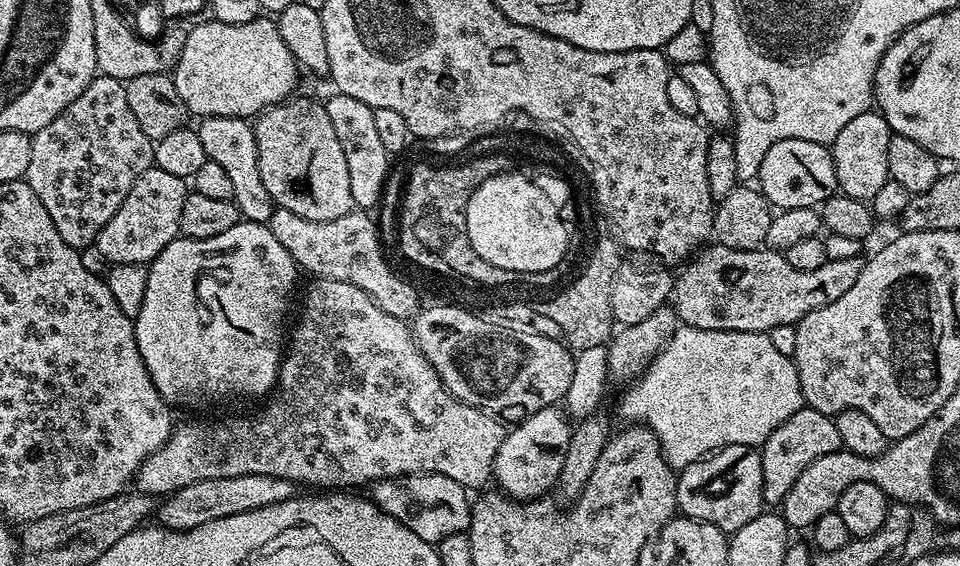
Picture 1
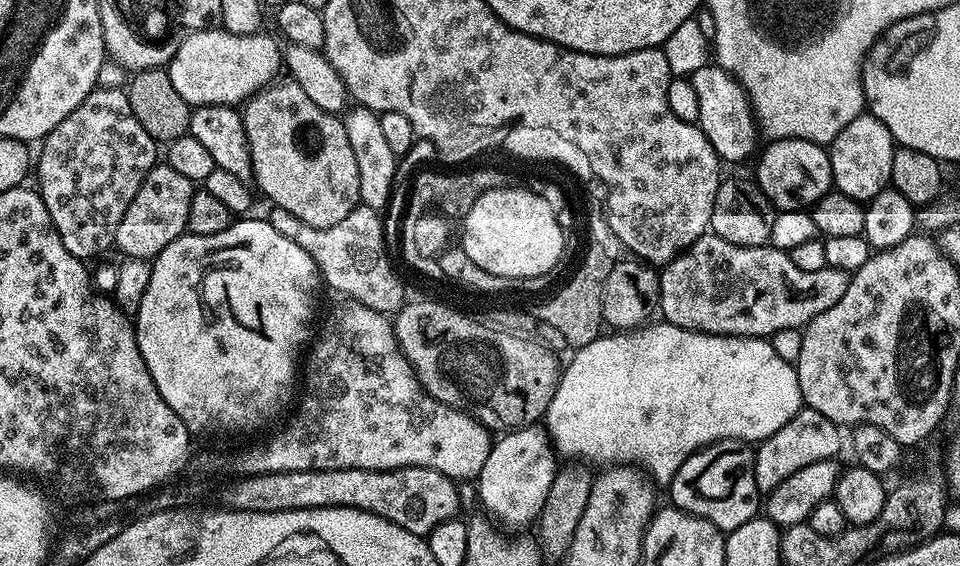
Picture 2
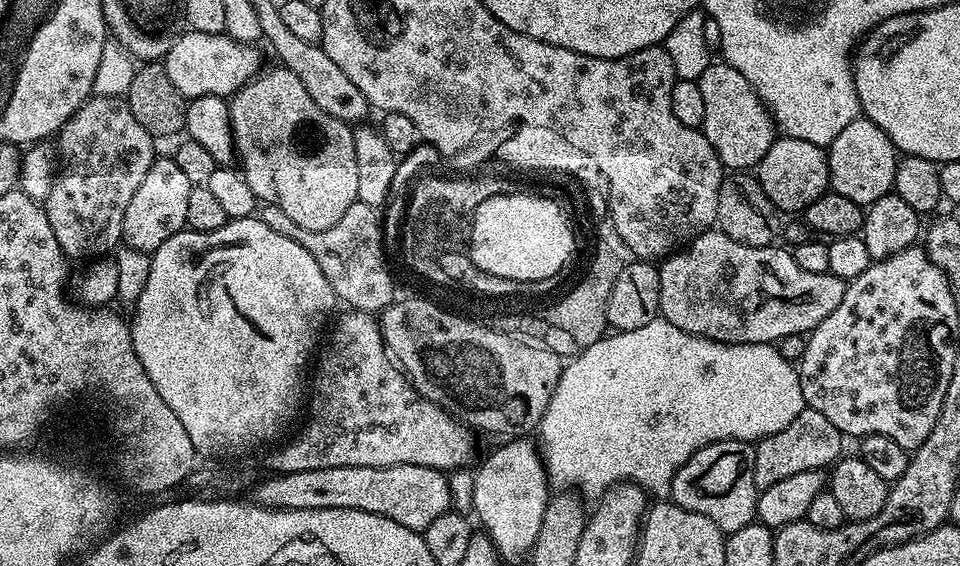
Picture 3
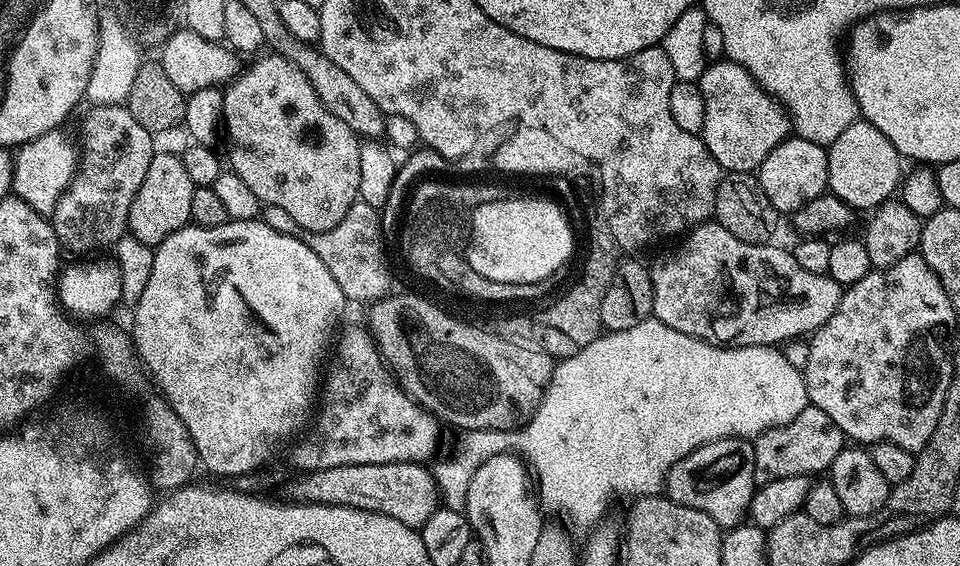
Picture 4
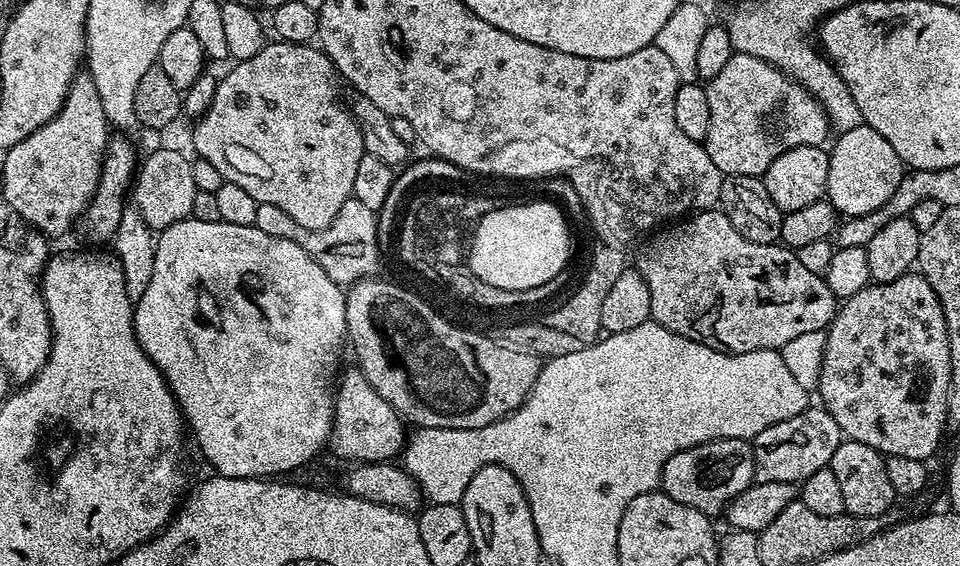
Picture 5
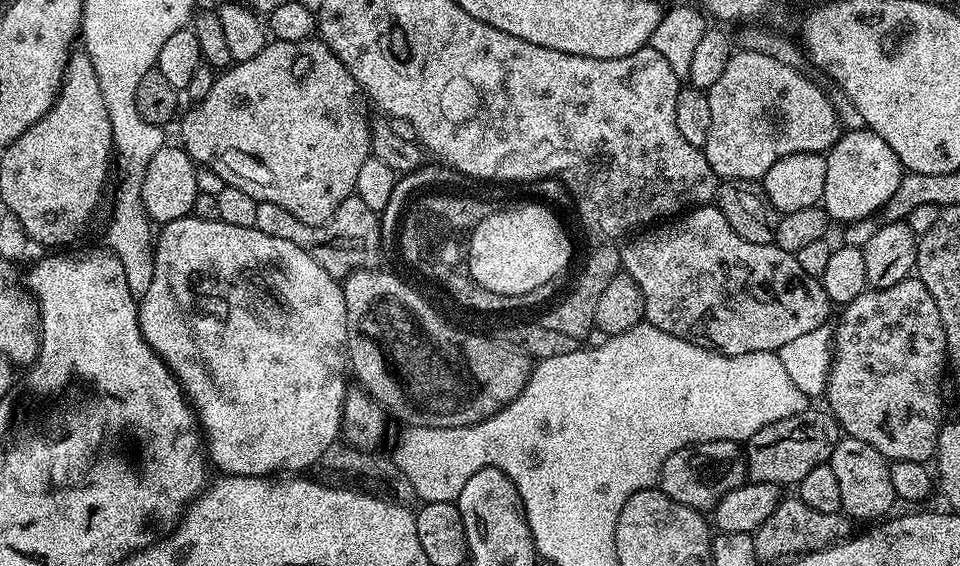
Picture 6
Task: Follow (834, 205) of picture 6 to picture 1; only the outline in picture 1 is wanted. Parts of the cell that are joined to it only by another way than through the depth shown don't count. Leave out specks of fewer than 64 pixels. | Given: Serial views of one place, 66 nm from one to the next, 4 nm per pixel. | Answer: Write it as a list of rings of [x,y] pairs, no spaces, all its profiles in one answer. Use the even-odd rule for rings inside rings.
[[[869,110],[858,114],[842,126],[838,138],[830,146],[834,170],[836,171],[836,187],[841,193],[850,198],[872,201],[874,194],[882,190],[888,181],[886,166],[886,146],[890,146],[890,138],[894,135],[889,128],[886,118],[879,111]]]

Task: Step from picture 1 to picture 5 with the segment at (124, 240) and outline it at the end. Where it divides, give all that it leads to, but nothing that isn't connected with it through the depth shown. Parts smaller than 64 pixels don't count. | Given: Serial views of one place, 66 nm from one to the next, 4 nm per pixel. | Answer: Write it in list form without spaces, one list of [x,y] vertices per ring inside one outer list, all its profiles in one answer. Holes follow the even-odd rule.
[[[157,146],[143,157],[134,178],[134,206],[142,214],[148,228],[163,230],[191,217],[194,194],[197,192],[191,166],[192,160],[176,148]]]

